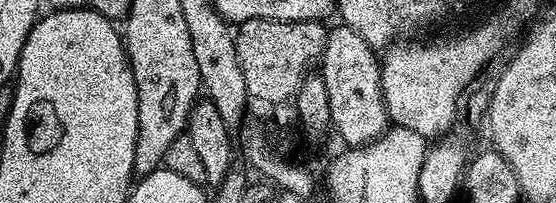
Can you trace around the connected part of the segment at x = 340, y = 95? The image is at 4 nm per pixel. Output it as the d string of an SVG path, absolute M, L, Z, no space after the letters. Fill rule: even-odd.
M343 26L328 28L324 52L318 61L318 71L326 82L330 98L332 128L348 146L371 144L390 127L388 111L380 93L380 60L377 49L371 48L354 30Z

